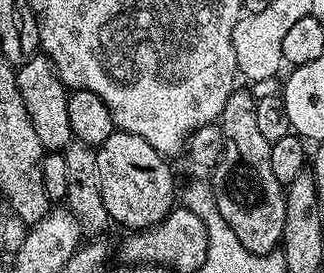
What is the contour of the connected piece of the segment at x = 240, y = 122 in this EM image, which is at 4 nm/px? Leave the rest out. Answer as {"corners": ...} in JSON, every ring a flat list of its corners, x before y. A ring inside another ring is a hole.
{"corners":[[242,87,235,88,224,103,220,118,223,142,238,156,238,161,251,173,251,177,213,177,209,178,210,190,216,201,216,211,232,227,236,239,253,253,272,253,281,246,284,231,284,211,286,210,286,191,272,175,270,141,260,135,256,120,256,97]]}

